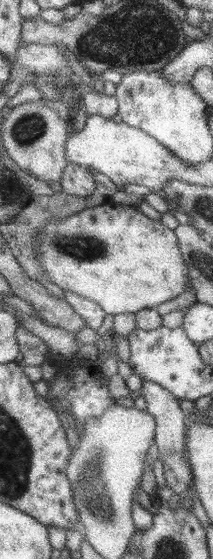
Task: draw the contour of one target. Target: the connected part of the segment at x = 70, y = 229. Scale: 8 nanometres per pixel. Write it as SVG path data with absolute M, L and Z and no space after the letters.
M109 201L67 219L49 221L39 233L33 236L33 246L49 280L64 291L96 302L106 314L156 309L193 288L174 230L151 220L137 207Z

